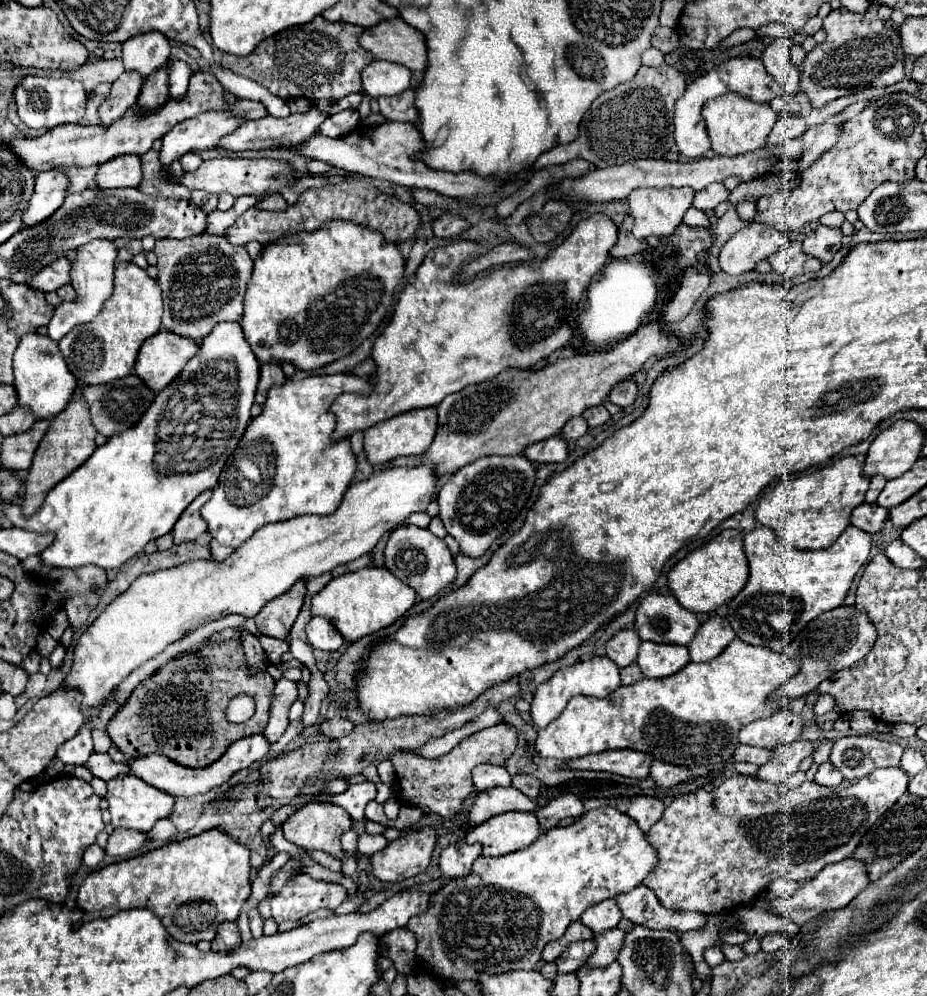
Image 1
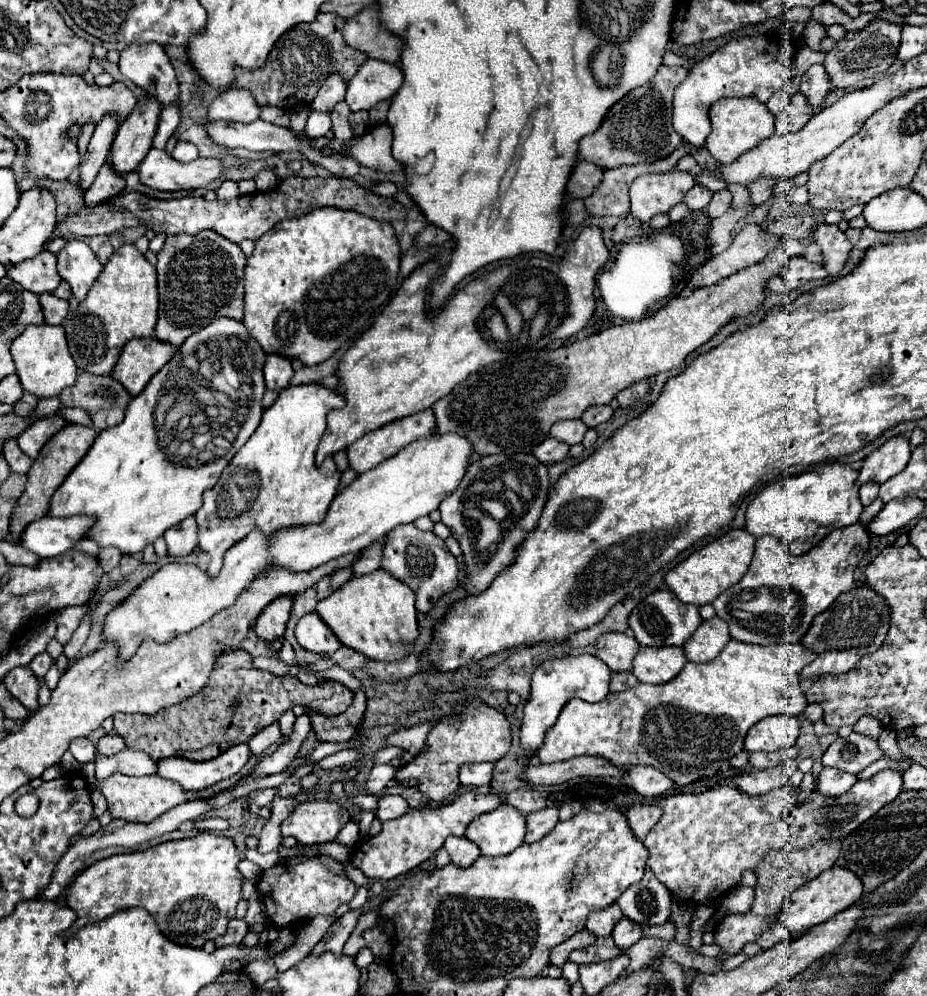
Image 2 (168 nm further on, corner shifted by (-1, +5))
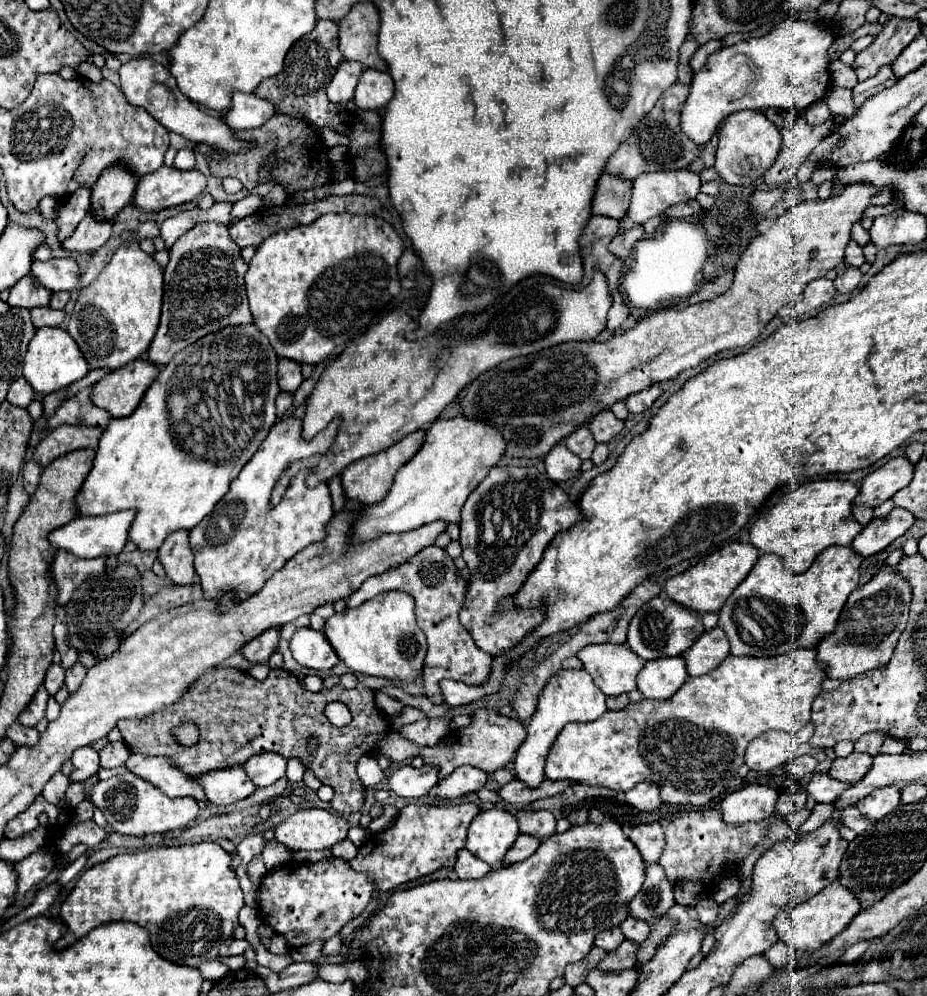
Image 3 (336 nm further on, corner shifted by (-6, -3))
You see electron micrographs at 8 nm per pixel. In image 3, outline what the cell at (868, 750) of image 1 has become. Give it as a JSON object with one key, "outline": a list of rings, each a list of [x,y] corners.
{"outline":[[[851,753],[849,757],[843,757],[843,759],[835,759],[831,769],[829,769],[829,775],[841,783],[857,783],[859,779],[865,777],[865,773],[871,769],[871,763],[873,763],[873,757],[867,755],[867,753]]]}

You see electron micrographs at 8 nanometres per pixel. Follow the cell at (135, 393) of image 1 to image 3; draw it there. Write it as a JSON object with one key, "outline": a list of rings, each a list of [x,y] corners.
{"outline":[[[83,389],[77,395],[65,399],[57,411],[49,417],[47,427],[43,433],[51,433],[59,425],[71,423],[71,425],[87,425],[87,427],[101,427],[105,429],[107,423],[111,421],[111,415],[99,407],[95,407],[89,399],[91,389]]]}

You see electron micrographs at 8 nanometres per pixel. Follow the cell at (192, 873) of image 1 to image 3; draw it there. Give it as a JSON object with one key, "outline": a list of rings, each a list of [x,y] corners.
{"outline":[[[199,843],[185,847],[149,847],[137,853],[115,855],[83,871],[75,889],[61,905],[61,919],[67,925],[67,933],[55,943],[55,949],[63,949],[79,941],[91,929],[103,923],[129,921],[147,929],[153,949],[171,963],[199,967],[199,963],[205,959],[217,959],[219,955],[217,947],[233,939],[233,929],[237,927],[237,915],[243,907],[243,891],[229,865],[231,855],[223,851],[217,843]]]}

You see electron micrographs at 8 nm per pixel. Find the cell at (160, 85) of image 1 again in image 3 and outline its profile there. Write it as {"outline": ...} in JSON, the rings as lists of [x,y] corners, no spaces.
{"outline":[[[109,167],[93,185],[91,193],[91,211],[99,219],[115,219],[119,211],[131,203],[137,177],[123,167]]]}

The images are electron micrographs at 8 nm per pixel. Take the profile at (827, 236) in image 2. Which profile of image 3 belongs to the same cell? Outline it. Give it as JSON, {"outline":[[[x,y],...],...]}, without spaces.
{"outline":[[[847,267],[845,273],[835,279],[835,289],[837,289],[837,293],[847,295],[847,293],[855,291],[859,281],[861,281],[861,271],[857,267]]]}

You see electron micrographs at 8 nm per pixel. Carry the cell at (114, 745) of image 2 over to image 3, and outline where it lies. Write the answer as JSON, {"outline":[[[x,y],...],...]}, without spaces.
{"outline":[[[117,741],[117,743],[107,743],[99,755],[101,755],[101,767],[113,769],[113,767],[123,765],[127,761],[127,757],[131,755],[131,751],[127,749],[127,745],[123,741]]]}

